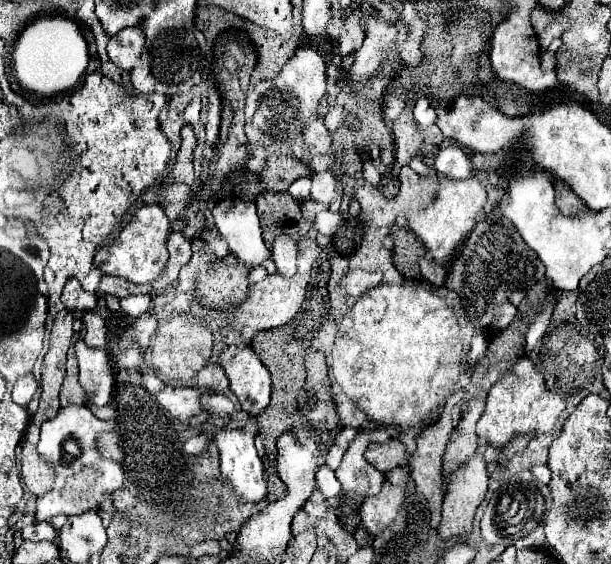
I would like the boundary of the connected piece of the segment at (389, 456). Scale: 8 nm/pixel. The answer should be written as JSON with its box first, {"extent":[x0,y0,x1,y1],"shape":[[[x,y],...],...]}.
{"extent":[365,440,407,472],"shape":[[[389,440],[385,444],[373,442],[365,452],[365,460],[369,460],[369,464],[379,472],[389,472],[407,462],[407,450],[399,440]]]}

